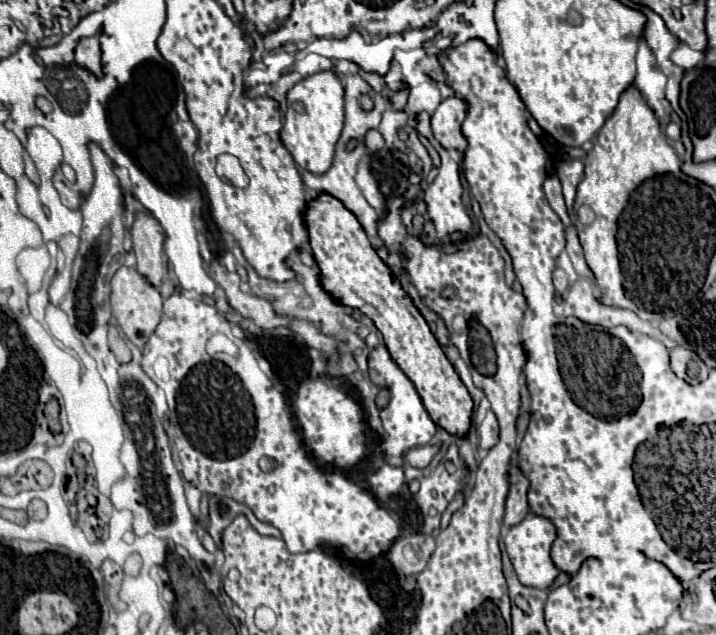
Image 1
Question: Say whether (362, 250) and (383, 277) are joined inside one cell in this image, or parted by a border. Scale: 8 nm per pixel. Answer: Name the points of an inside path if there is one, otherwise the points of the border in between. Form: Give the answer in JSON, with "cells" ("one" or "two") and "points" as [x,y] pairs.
{"cells":"one","points":[[376,275]]}

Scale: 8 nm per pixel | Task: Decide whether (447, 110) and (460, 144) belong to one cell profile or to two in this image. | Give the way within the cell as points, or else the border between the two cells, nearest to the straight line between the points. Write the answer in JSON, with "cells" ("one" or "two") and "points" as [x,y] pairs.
{"cells":"one","points":[[455,127]]}

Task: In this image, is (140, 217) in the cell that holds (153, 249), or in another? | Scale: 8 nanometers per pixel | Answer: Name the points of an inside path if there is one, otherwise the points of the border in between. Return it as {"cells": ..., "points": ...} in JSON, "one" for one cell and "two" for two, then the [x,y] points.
{"cells":"one","points":[[151,233]]}

